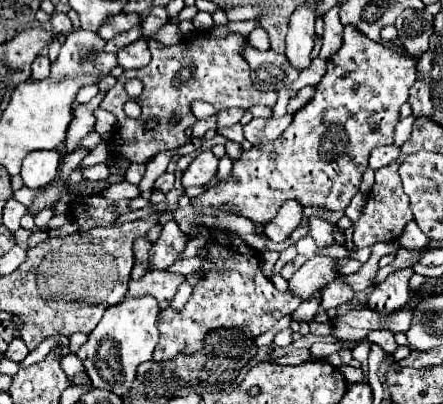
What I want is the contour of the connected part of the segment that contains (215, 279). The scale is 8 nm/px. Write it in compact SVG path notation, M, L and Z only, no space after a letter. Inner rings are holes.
M209 238L207 246L199 252L203 256L203 270L205 270L205 280L199 282L193 290L193 296L189 298L189 302L185 304L183 310L163 310L159 314L159 344L153 352L153 360L171 360L173 356L177 356L179 352L197 352L203 348L203 336L209 330L215 328L241 328L245 334L251 334L253 338L257 338L259 334L267 332L277 320L281 320L283 316L291 314L303 300L297 294L291 292L279 292L269 278L263 276L261 268L259 268L259 252L249 248L241 238Z

